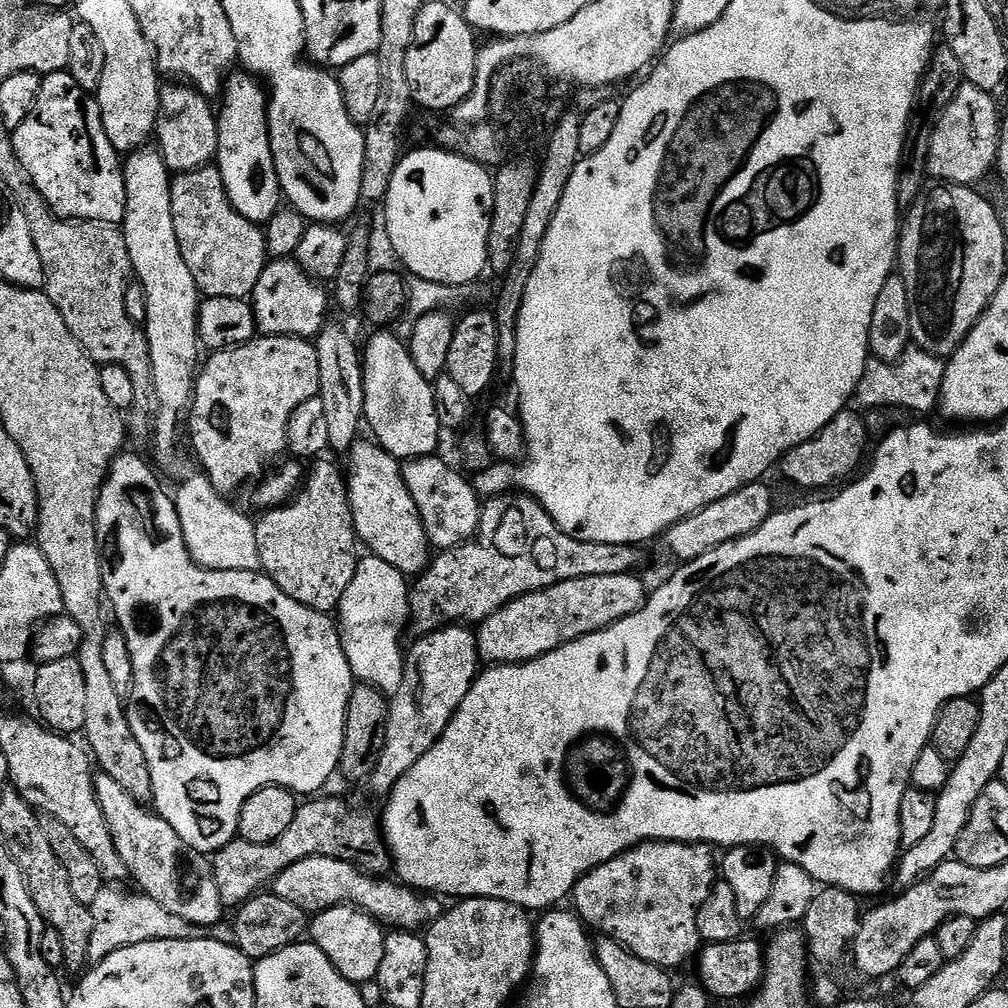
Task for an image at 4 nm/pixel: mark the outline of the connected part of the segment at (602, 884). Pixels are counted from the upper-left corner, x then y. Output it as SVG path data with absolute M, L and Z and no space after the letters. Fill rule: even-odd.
M674 840L637 844L610 862L590 870L576 883L570 897L571 903L576 903L575 915L593 933L617 940L626 946L626 950L646 962L673 970L688 959L691 961L702 947L698 934L698 910L718 883L718 860L712 857L712 852L713 849L707 844L677 844Z

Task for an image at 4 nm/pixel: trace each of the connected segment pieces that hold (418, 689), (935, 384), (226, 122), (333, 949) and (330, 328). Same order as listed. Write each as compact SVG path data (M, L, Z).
M445 626L429 636L419 637L415 643L406 652L402 686L398 686L398 694L390 697L382 754L370 777L370 785L381 798L387 797L410 766L436 745L458 706L470 694L470 686L482 668L476 634L471 627Z
M909 345L906 351L897 362L887 364L884 361L872 358L869 359L867 366L863 370L863 376L859 380L859 386L856 388L855 401L866 406L865 409L874 408L906 408L913 413L928 412L939 405L942 382L945 380L945 363L938 356L932 356L929 352L922 351L915 345Z
M236 70L224 81L223 100L224 109L219 109L216 122L218 150L215 167L220 169L234 210L238 210L238 214L250 222L267 225L268 220L274 218L274 214L282 207L280 179L274 166L268 133L269 97L259 79L253 78L247 71Z
M331 908L317 912L310 920L310 940L330 958L334 970L342 974L351 984L368 986L375 981L378 966L382 966L385 929L378 921L373 920L357 908Z
M335 322L325 324L320 335L315 337L318 366L320 367L320 401L326 409L326 423L330 433L329 449L334 453L351 453L352 447L361 439L360 427L365 427L364 407L366 390L364 389L364 361L361 349L352 345L344 328Z

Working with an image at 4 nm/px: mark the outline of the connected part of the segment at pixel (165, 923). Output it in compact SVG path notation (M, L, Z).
M106 886L90 905L93 928L88 959L92 964L102 962L107 956L114 954L114 950L122 950L126 946L138 946L138 942L201 939L201 928L178 918L178 914L170 914L170 910L163 908L159 902L154 902L154 898L145 896L139 890L128 893L122 889L120 886Z

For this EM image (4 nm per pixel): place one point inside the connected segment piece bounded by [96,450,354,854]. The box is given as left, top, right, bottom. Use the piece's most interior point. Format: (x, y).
(237, 686)

